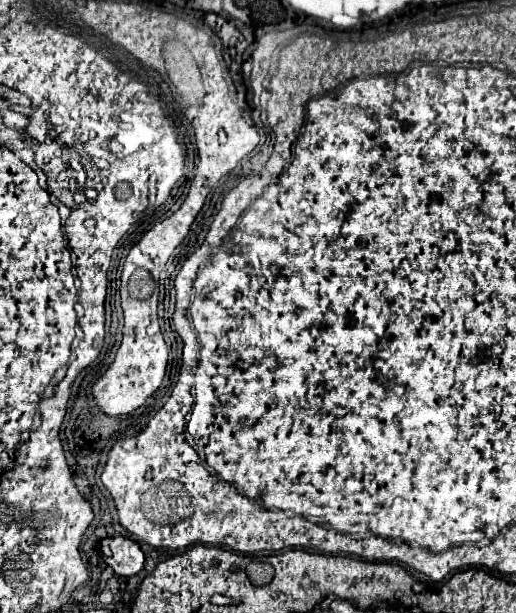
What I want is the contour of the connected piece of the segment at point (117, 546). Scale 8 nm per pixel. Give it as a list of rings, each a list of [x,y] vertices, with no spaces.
[[[112,536],[112,538],[100,540],[98,550],[104,554],[106,564],[118,576],[134,576],[146,564],[146,556],[144,556],[140,544],[130,538],[124,538],[124,536]]]

